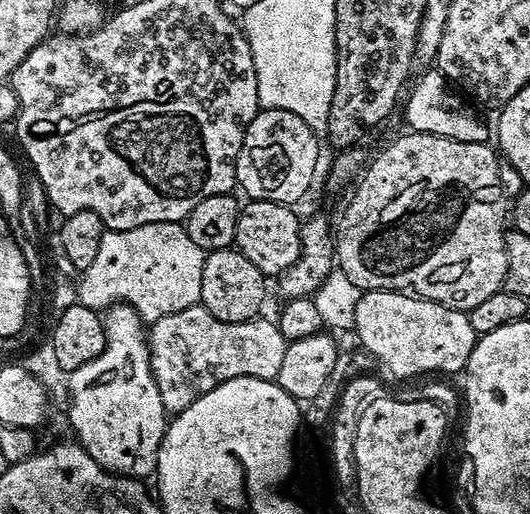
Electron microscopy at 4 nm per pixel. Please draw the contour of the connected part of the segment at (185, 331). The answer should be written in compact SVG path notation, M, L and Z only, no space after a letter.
M202 305L181 309L180 312L169 313L150 324L147 331L147 348L151 354L151 372L157 381L157 389L161 393L163 408L169 413L178 413L189 409L197 397L209 393L209 389L217 389L225 381L233 381L233 377L257 377L272 381L281 373L281 360L285 357L285 349L289 340L281 333L278 322L271 323L264 317L256 317L240 323L217 321L209 309Z

